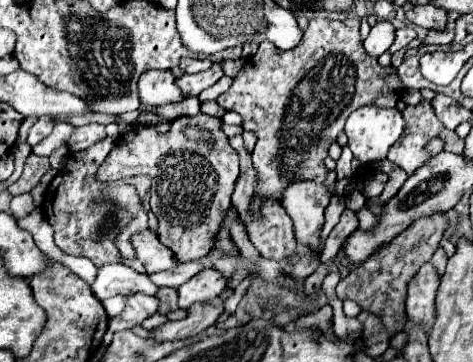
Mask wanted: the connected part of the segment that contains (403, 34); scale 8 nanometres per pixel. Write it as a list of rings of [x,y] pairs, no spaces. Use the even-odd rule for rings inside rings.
[[[403,26],[403,28],[397,28],[395,30],[395,42],[393,42],[393,46],[389,48],[389,52],[391,54],[395,54],[397,50],[401,50],[401,48],[405,48],[411,40],[415,40],[417,38],[417,32],[411,28],[411,26]]]

